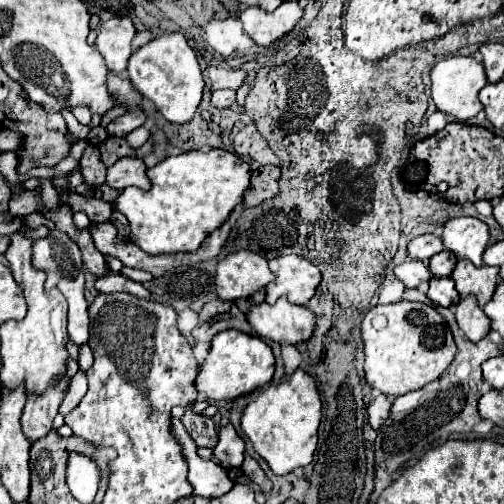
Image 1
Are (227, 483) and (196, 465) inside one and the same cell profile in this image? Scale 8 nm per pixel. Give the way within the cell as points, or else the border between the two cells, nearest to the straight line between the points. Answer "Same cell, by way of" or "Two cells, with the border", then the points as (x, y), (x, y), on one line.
Same cell, by way of (211, 477)

